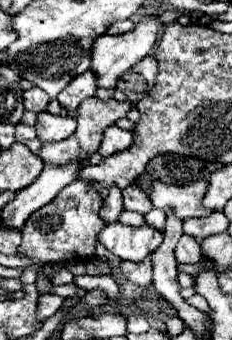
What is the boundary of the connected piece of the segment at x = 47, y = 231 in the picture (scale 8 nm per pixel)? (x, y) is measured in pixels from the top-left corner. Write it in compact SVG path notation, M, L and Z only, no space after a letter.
M81 179L73 181L61 193L47 203L45 207L37 209L27 223L23 225L23 241L19 245L19 253L27 257L37 257L45 263L49 261L85 261L95 253L97 233L105 227L103 219L99 219L99 209L103 201L93 187L81 183Z

